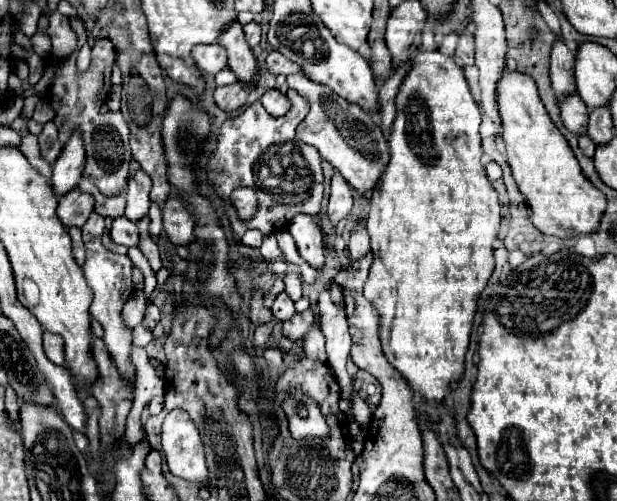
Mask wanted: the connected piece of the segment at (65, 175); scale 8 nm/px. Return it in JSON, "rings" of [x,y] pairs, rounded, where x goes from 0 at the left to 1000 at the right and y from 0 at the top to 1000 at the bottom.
{"rings":[[[126,265],[117,269],[110,289],[100,297],[97,313],[84,329],[84,377],[91,393],[107,389],[107,381],[117,381],[126,369],[126,357],[133,353],[136,337],[136,289]]]}

